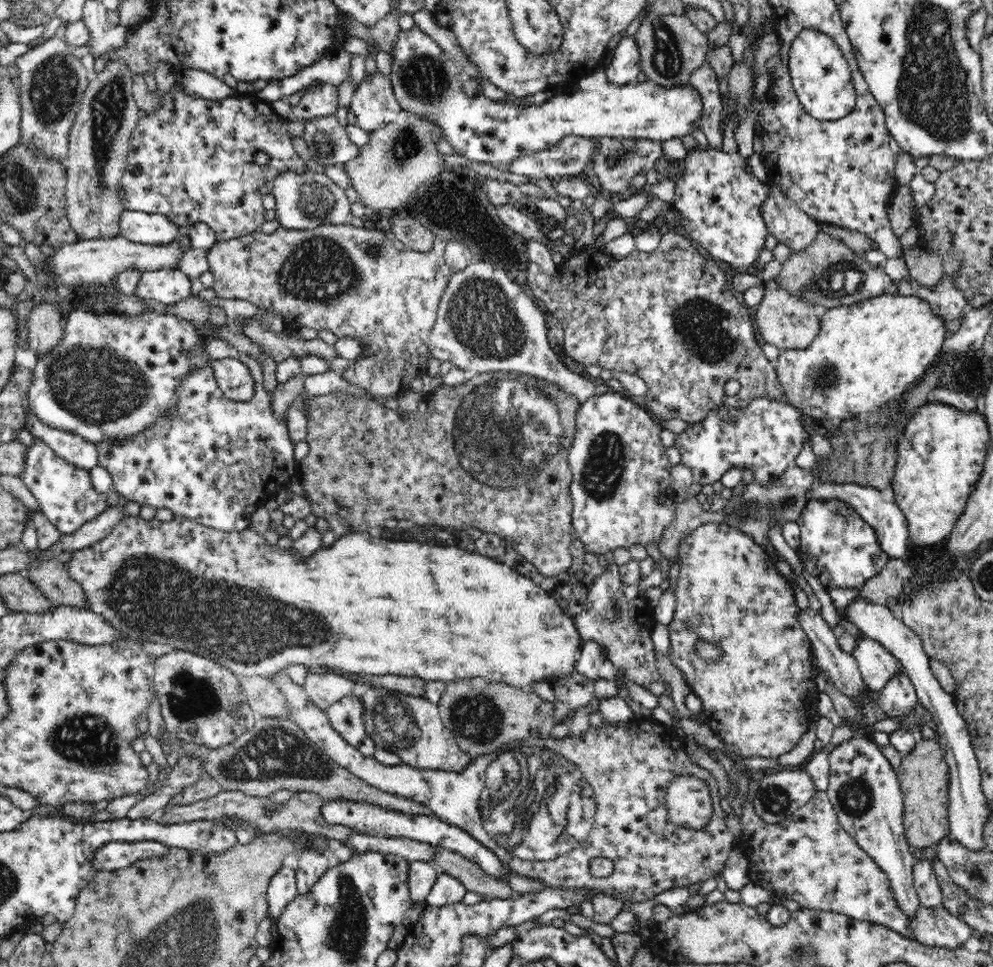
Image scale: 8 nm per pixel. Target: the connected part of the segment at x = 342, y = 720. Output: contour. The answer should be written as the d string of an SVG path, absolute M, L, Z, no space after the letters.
M356 696L342 698L326 711L330 725L348 745L354 746L364 757L373 757L376 739L370 737L362 721L362 701Z

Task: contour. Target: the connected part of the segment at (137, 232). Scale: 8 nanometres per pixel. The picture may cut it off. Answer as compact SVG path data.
M128 210L121 215L119 225L119 235L139 244L166 245L179 236L179 227L162 214Z

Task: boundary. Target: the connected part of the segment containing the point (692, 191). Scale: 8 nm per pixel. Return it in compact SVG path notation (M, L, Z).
M696 142L692 150L687 150L687 154L687 157L680 159L680 174L669 176L676 183L675 202L671 206L682 216L681 230L688 239L698 242L714 261L729 263L735 272L753 270L765 249L765 239L769 234L762 219L762 204L766 202L769 185L746 169L746 161L738 151L728 153L722 151L722 148L710 146L702 149Z

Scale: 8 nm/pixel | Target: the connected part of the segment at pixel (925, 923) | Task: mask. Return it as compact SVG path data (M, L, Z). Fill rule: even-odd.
M944 906L938 908L918 908L912 920L908 920L916 941L934 948L954 950L966 944L975 933L961 918L956 917Z

